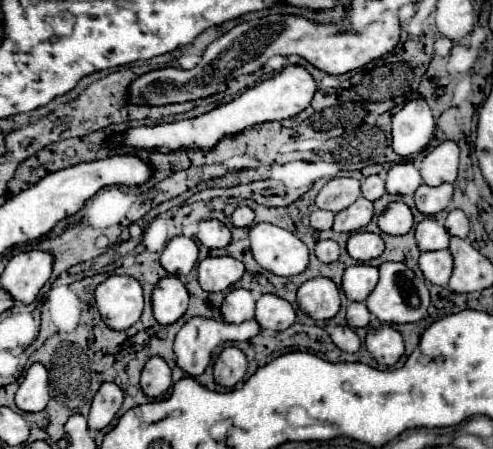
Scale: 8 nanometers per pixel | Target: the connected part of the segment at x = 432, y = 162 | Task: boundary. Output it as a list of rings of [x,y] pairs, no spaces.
[[[453,140],[441,142],[433,148],[421,162],[423,182],[429,186],[439,186],[443,182],[455,182],[459,166],[459,146]]]

